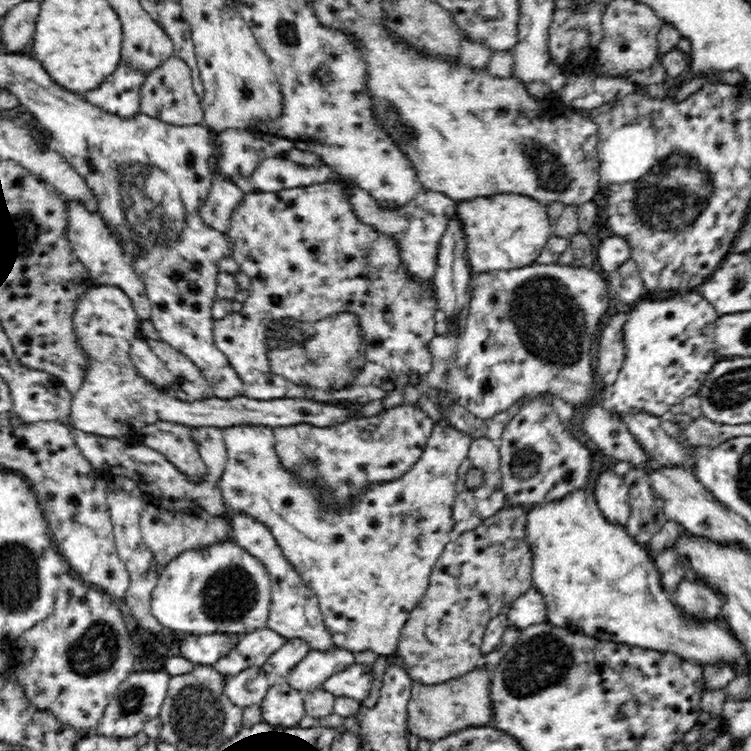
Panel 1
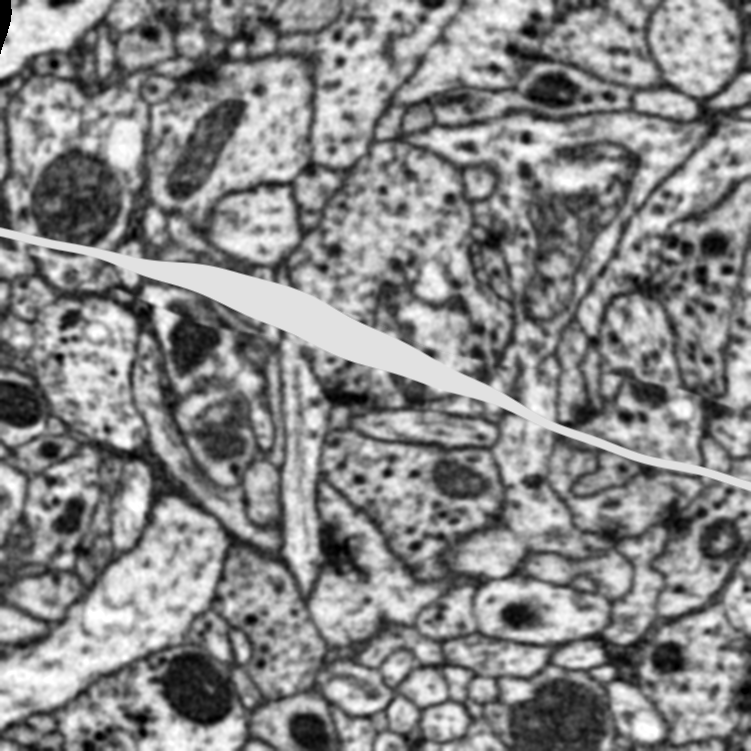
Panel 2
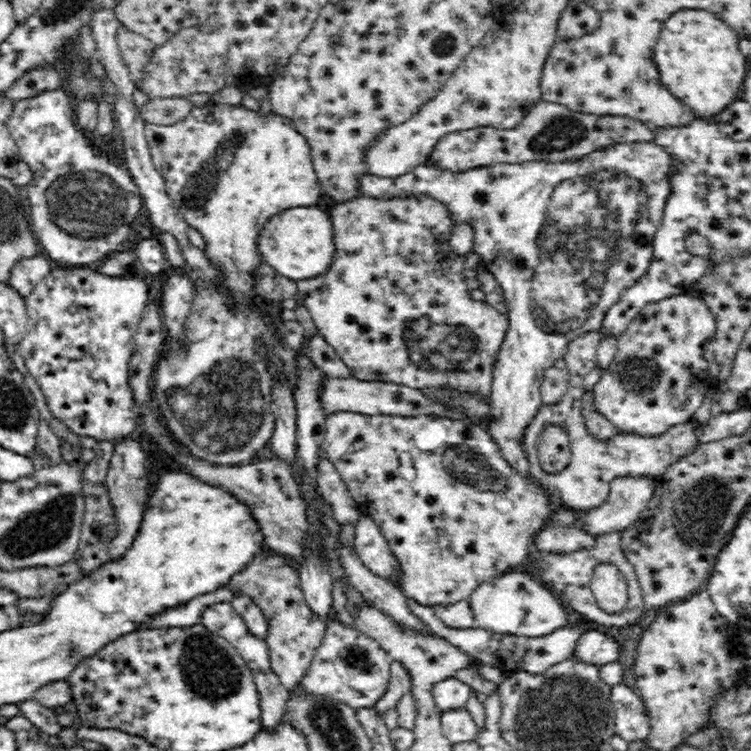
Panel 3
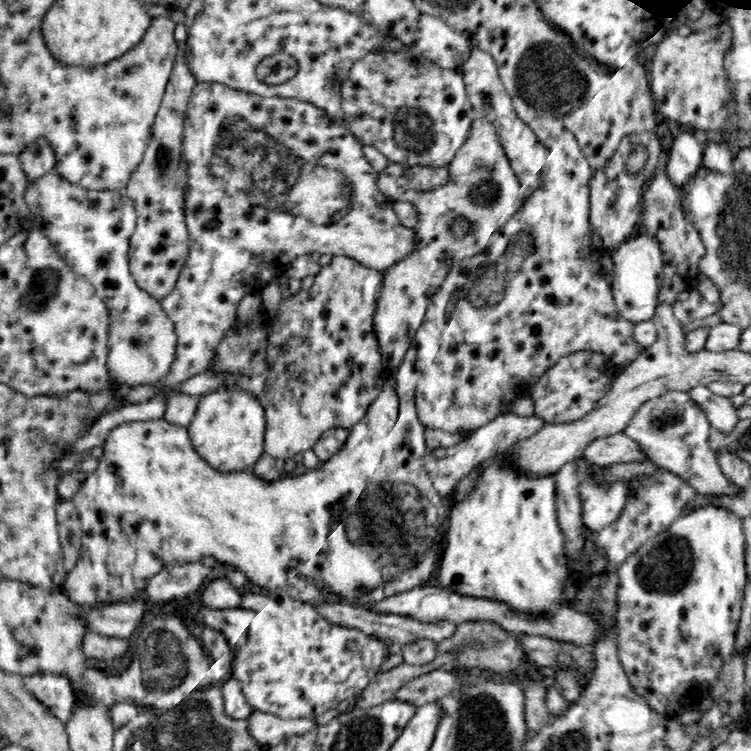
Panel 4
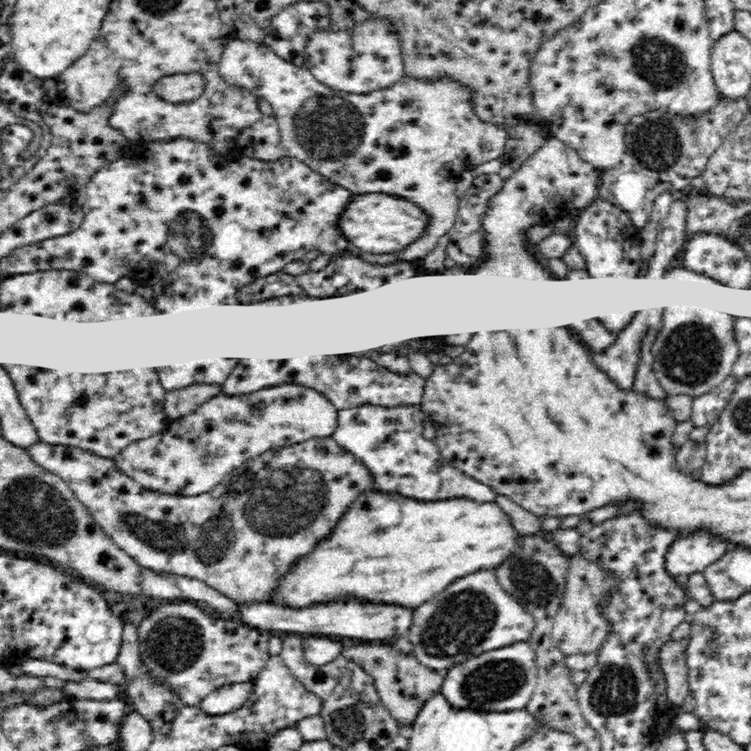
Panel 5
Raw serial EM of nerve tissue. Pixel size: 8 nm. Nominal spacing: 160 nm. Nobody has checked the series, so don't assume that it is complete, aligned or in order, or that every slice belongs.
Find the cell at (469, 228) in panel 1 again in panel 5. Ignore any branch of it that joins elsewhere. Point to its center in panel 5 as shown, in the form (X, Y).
(379, 223)

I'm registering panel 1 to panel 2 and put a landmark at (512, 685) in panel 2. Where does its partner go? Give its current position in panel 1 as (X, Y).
(235, 677)

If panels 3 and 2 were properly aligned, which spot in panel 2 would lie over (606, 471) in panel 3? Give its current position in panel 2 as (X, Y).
(627, 492)

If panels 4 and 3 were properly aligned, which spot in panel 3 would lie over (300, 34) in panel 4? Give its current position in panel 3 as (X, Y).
(725, 249)

